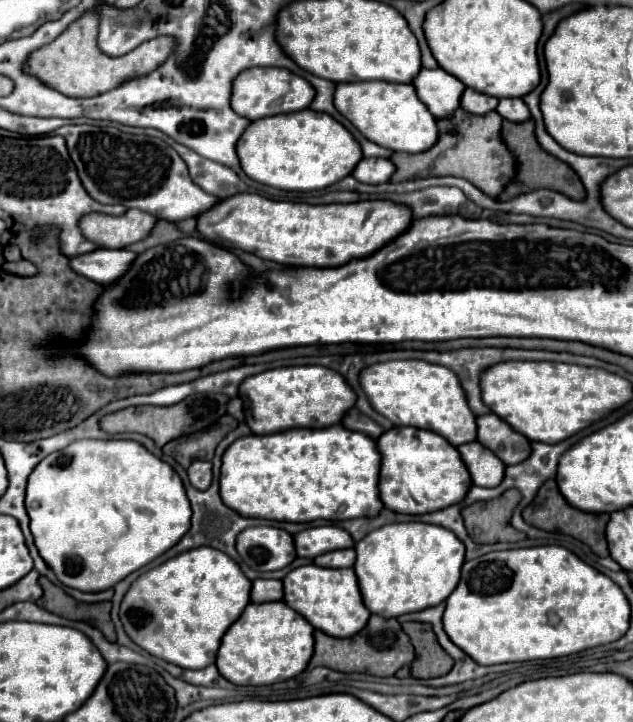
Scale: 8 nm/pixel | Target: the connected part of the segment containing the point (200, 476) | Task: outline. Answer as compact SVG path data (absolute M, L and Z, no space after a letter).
M194 461L190 465L190 469L188 469L188 477L190 477L190 483L196 489L200 489L200 491L208 489L210 483L212 483L212 463L208 463L208 461Z

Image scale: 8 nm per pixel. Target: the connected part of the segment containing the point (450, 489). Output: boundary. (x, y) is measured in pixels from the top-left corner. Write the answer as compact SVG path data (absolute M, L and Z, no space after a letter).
M394 427L378 439L382 469L380 469L380 499L398 513L424 515L460 503L472 487L472 477L456 451L442 435L416 427Z

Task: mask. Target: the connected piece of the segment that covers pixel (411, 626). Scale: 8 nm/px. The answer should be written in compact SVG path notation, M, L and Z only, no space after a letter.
M404 623L402 629L416 649L416 659L412 661L412 677L442 677L452 669L452 657L438 645L436 635L428 623Z

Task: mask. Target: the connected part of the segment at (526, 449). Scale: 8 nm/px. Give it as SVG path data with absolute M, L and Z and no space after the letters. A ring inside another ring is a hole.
M494 413L478 417L478 441L494 451L506 465L522 463L532 453L530 441ZM516 445L520 445L522 451L516 451Z

